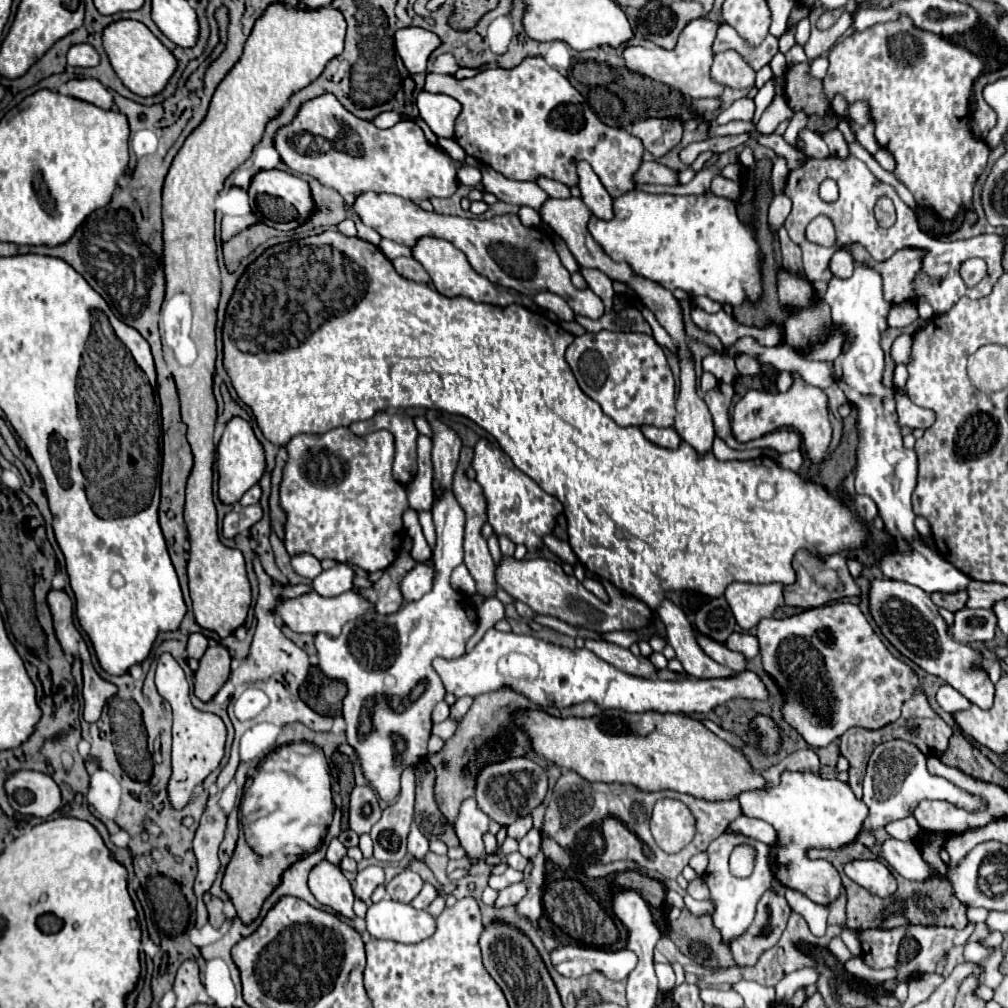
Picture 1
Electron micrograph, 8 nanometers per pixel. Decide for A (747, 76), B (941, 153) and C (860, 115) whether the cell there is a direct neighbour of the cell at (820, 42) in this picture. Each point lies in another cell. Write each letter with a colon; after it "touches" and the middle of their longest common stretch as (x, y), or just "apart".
A: apart
B: touches (833, 45)
C: apart

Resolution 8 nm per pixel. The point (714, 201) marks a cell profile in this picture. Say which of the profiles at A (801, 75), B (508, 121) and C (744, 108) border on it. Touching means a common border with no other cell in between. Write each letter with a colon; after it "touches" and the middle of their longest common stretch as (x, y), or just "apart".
A: apart
B: touches (624, 194)
C: apart

